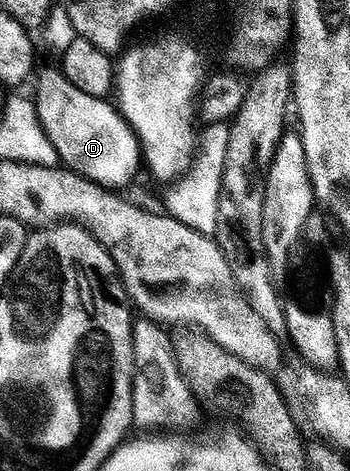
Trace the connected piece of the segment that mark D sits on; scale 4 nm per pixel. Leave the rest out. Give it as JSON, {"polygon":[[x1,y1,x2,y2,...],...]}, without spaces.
{"polygon":[[39,82,34,102,41,125,56,147,59,160,69,170,104,188,122,189,120,187,128,184,142,167,142,152,141,142,121,112,111,102,87,95,75,85,70,101,58,101,58,89,54,89,50,101,46,101,46,93,50,93,50,89]]}

